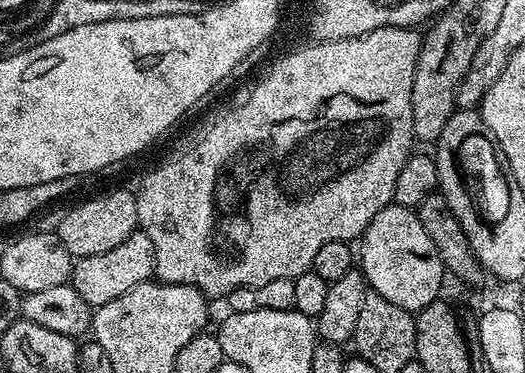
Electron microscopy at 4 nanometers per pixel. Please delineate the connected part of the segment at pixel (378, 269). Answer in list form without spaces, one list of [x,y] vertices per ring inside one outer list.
[[[395,204],[382,208],[374,220],[365,228],[358,245],[358,266],[369,287],[375,293],[386,296],[390,304],[398,304],[398,308],[419,312],[426,304],[437,301],[441,297],[440,285],[446,279],[444,261],[438,256],[438,248],[434,248],[434,240],[426,236],[426,228],[422,228],[420,215],[415,209]]]

